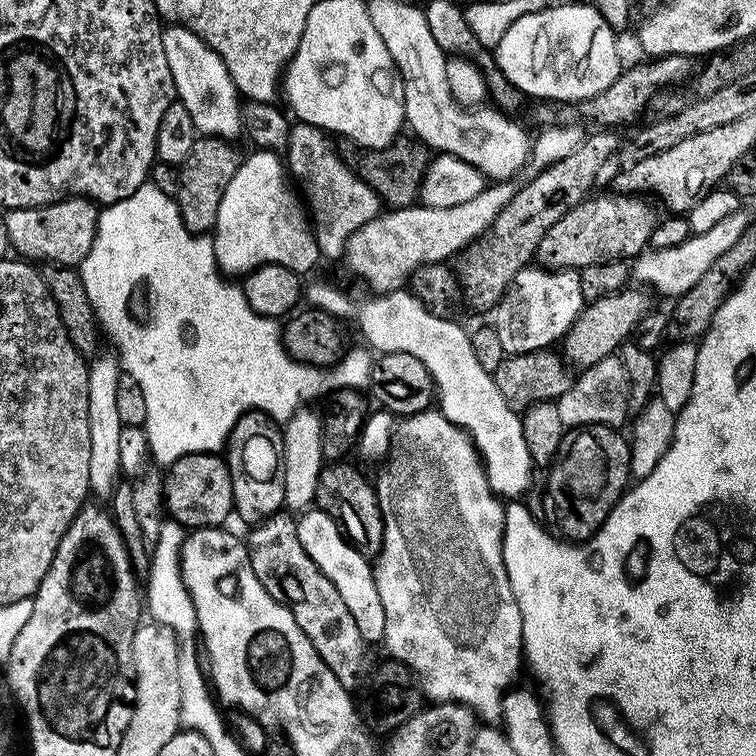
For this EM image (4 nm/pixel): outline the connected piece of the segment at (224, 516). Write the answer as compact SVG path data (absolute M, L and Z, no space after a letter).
M195 452L178 458L169 465L164 476L163 505L169 517L185 530L197 528L219 528L227 525L228 515L233 515L234 486L230 482L227 459L214 452Z

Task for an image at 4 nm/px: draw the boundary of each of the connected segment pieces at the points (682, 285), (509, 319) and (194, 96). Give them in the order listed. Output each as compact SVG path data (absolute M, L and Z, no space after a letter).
M741 208L734 214L730 214L729 217L722 218L713 229L689 235L686 242L682 242L679 246L665 250L650 248L641 252L633 259L630 268L633 281L646 288L654 288L658 293L669 296L669 298L681 296L686 290L690 290L690 287L694 286L703 274L706 274L706 271L723 251L730 250L730 247L738 242L751 219L751 213L747 213L747 209Z
M529 266L522 268L510 282L506 294L500 299L494 309L496 321L494 327L498 339L502 342L502 350L509 356L537 352L539 348L551 349L555 342L563 341L564 336L570 330L570 326L578 318L578 314L584 309L585 300L582 298L582 286L580 285L580 273L576 270L566 272L551 272L548 268Z
M168 26L164 29L162 46L166 50L166 63L170 65L170 74L174 74L176 100L186 106L190 118L194 118L194 126L200 136L218 136L221 140L235 141L236 135L243 133L244 118L241 112L242 97L236 84L230 78L230 70L226 70L226 62L198 34L183 26Z

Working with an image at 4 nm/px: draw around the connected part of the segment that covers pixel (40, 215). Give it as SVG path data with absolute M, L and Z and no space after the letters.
M69 196L66 200L55 200L53 204L43 204L37 208L10 208L3 215L2 227L11 251L17 257L29 262L47 262L62 268L76 268L86 258L86 254L90 254L90 246L94 244L100 208L82 196Z

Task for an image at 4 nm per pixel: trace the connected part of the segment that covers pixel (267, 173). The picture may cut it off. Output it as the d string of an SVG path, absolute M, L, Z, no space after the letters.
M252 150L249 156L241 159L234 178L230 178L230 186L226 186L222 194L222 206L218 206L216 226L211 233L216 264L225 277L240 278L264 264L281 264L294 273L304 274L316 263L321 263L322 257L316 235L312 233L309 213L294 188L292 193L291 187L293 185L286 175L285 161L275 151Z

